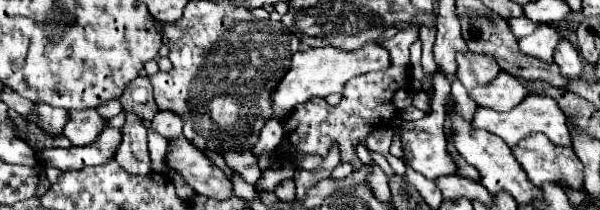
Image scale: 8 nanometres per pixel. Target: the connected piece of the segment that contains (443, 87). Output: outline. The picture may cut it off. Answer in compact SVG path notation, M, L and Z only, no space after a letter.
M434 73L434 89L436 89L436 93L434 93L432 115L426 115L414 123L400 123L398 127L394 127L394 129L400 129L400 137L404 143L404 163L408 163L412 169L422 173L426 179L436 179L442 175L456 173L456 163L452 159L452 155L448 153L444 125L440 123L440 111L444 111L444 101L446 101L446 95L450 93L450 81L442 73Z

